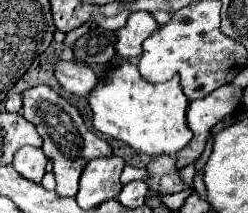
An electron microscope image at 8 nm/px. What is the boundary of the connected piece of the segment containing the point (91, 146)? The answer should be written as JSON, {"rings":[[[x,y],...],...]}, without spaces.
{"rings":[[[35,86],[23,92],[23,116],[35,124],[37,132],[43,138],[43,152],[53,160],[53,172],[57,180],[55,192],[59,196],[75,196],[79,186],[79,174],[83,166],[97,158],[97,156],[109,156],[111,146],[97,138],[91,130],[87,130],[81,114],[75,106],[71,106],[67,100],[63,100],[57,92],[53,92],[49,86]]]}

